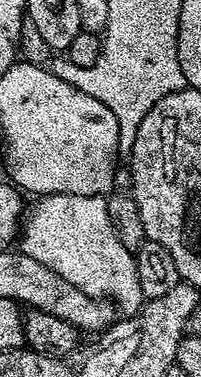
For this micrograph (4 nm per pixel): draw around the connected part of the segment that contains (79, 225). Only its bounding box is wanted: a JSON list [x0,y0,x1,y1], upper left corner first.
[21,194,144,313]

